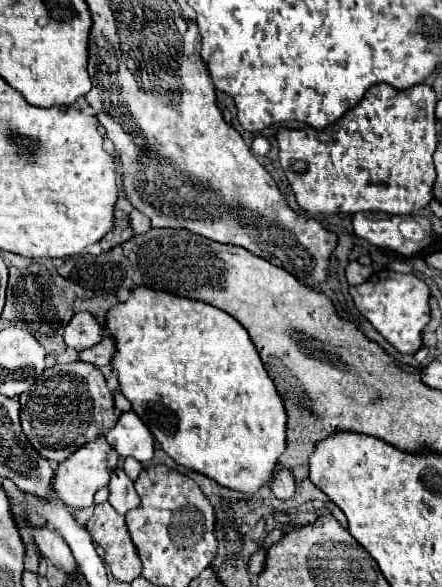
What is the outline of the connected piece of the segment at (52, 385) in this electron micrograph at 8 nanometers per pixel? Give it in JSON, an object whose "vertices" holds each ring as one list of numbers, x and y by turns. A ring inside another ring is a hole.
{"vertices":[[83,361,65,365,57,363,45,369,31,389,19,397,19,403,21,427,27,439,51,463,61,463,77,451,81,443,89,443,91,439,97,439,97,435,105,435,117,423,113,395,103,373,95,365]]}

